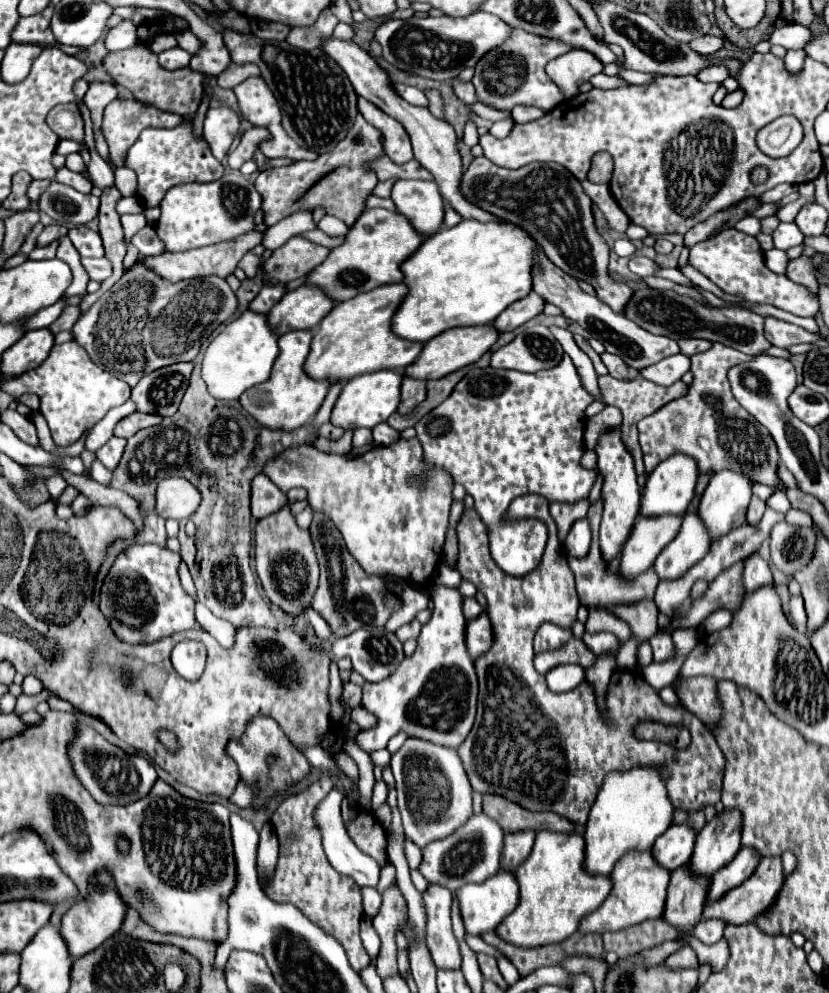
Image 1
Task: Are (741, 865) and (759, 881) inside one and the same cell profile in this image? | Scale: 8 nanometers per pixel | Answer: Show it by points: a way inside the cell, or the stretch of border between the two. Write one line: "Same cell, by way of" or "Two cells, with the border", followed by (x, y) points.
Two cells, with the border (708, 904), (719, 901), (732, 888), (736, 888), (736, 886), (740, 886), (742, 882), (748, 880), (756, 871), (763, 857)

